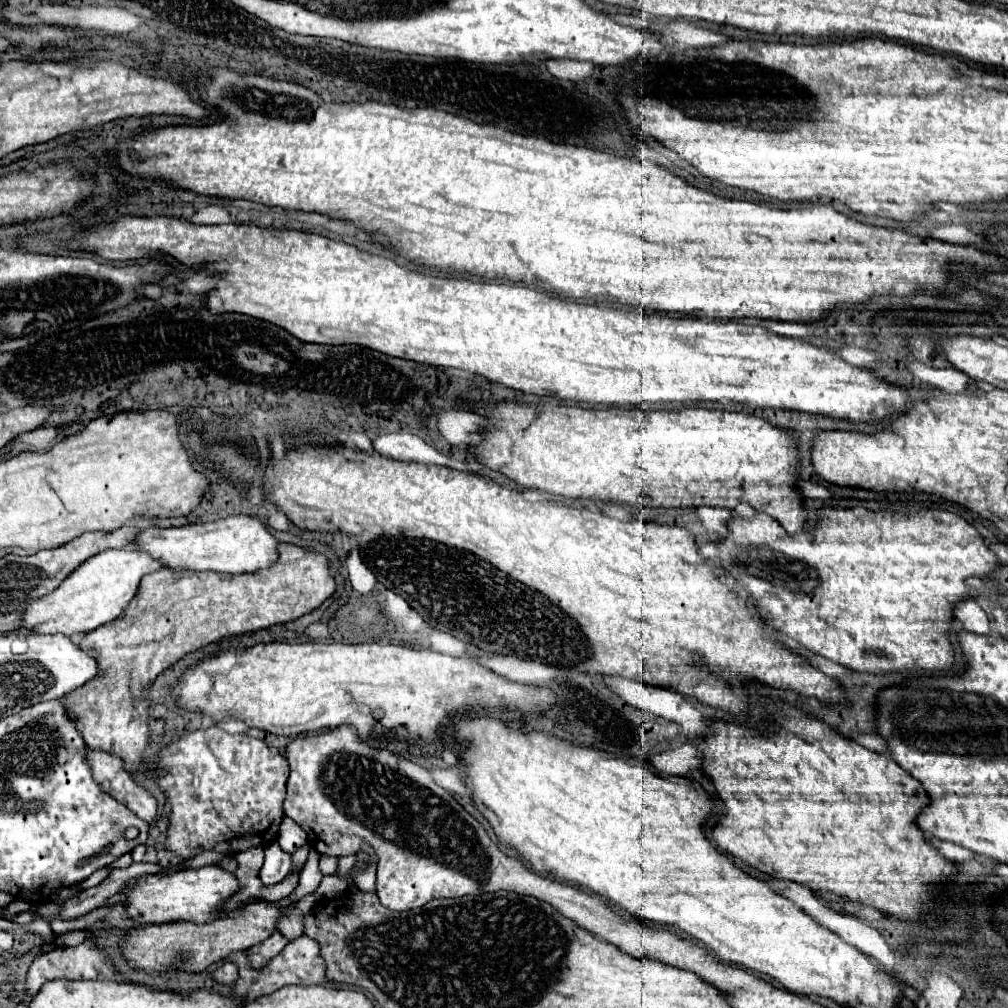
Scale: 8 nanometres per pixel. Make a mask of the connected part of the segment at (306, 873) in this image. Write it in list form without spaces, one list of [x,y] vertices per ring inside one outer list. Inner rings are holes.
[[[309,850],[307,862],[305,862],[301,874],[299,874],[299,886],[297,886],[297,890],[293,892],[293,894],[297,894],[299,898],[303,898],[305,894],[311,894],[311,892],[317,890],[317,886],[319,886],[319,882],[321,882],[321,876],[323,876],[321,870],[319,870],[319,858],[321,858],[321,856],[319,856],[317,852]]]

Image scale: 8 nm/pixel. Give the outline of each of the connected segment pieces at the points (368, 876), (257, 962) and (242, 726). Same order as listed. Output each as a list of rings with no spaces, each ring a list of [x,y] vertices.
[[[371,862],[365,872],[359,872],[353,882],[361,892],[375,892],[375,862]]]
[[[275,932],[271,938],[267,938],[263,944],[257,944],[249,950],[251,962],[255,968],[261,968],[263,964],[267,964],[267,960],[271,960],[283,946],[287,944],[287,938],[279,932]]]
[[[234,719],[228,722],[220,723],[220,725],[218,723],[217,725],[224,729],[226,732],[229,732],[230,734],[244,734],[247,733],[250,729],[244,722],[237,721]]]

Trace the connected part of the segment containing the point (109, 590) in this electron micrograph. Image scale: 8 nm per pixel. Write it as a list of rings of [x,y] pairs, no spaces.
[[[109,548],[99,552],[99,556],[91,556],[85,560],[67,580],[61,582],[61,586],[51,592],[49,596],[43,596],[27,608],[23,614],[23,626],[37,634],[77,634],[77,632],[91,632],[111,620],[117,620],[123,616],[123,610],[127,602],[135,596],[139,582],[143,576],[153,574],[157,570],[163,570],[165,564],[161,560],[155,560],[151,554],[135,548]]]

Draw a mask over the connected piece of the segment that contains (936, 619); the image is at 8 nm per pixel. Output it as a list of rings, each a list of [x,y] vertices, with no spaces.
[[[825,508],[819,510],[819,524],[815,528],[797,532],[797,534],[787,534],[785,528],[771,516],[765,514],[755,514],[751,518],[741,518],[741,516],[731,516],[729,524],[729,536],[723,538],[721,542],[715,544],[717,550],[721,552],[721,566],[723,570],[741,580],[745,590],[751,594],[755,608],[763,620],[767,620],[777,632],[783,632],[809,648],[811,652],[829,658],[849,670],[855,672],[867,672],[867,674],[903,674],[905,670],[951,670],[955,664],[955,648],[949,640],[949,630],[953,624],[953,608],[957,602],[971,600],[975,594],[967,588],[965,580],[967,578],[989,578],[995,570],[1001,568],[999,558],[989,550],[985,544],[983,536],[971,526],[965,518],[953,514],[953,512],[943,512],[943,510],[921,510],[913,514],[893,514],[893,512],[869,512],[869,510],[837,510],[837,508]]]

